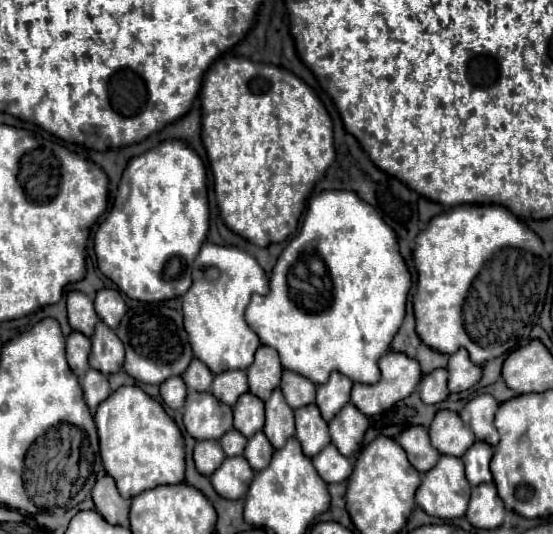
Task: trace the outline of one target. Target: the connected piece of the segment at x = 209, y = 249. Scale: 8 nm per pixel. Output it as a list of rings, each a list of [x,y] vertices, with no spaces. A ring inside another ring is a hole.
[[[214,243],[202,245],[198,253],[198,265],[194,265],[194,285],[182,297],[182,313],[194,357],[198,357],[214,375],[228,369],[248,369],[254,361],[260,339],[244,321],[244,311],[254,293],[268,295],[268,277],[252,255],[238,247]],[[210,265],[218,267],[220,271],[220,279],[214,283],[202,275],[202,269]]]

